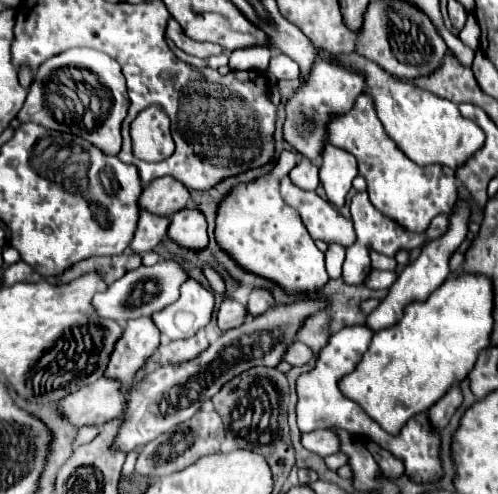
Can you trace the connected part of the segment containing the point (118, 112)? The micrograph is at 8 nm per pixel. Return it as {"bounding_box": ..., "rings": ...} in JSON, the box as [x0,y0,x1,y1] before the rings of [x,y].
{"bounding_box":[17,48,127,156],"rings":[[[71,48],[51,56],[37,68],[37,76],[29,86],[25,106],[17,118],[81,136],[97,144],[105,154],[115,156],[121,150],[121,122],[127,116],[127,108],[125,76],[117,60],[93,48]]]}

